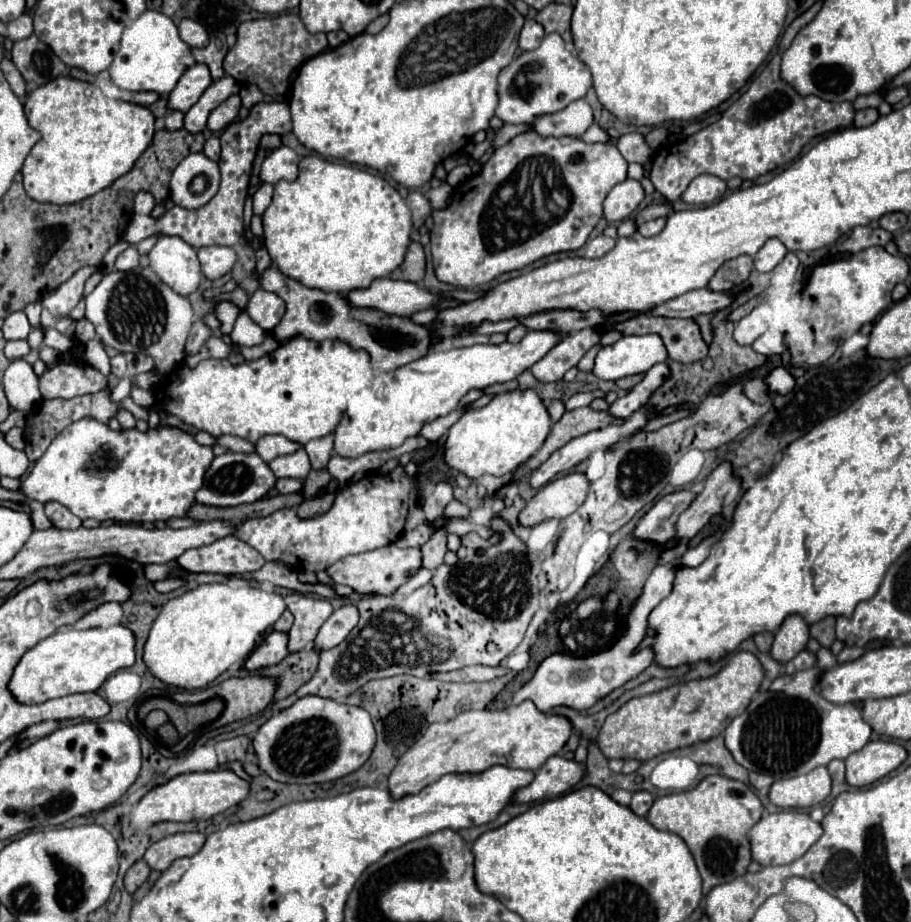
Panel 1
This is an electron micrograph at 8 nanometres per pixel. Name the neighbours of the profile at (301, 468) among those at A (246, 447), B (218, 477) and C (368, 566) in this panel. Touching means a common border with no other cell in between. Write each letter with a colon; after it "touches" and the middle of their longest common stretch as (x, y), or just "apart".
A: apart
B: touches (271, 471)
C: apart

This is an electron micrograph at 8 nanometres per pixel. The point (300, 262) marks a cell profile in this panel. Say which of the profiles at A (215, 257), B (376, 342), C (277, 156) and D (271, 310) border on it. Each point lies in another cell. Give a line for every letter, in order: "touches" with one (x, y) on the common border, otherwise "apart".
A: apart
B: touches (303, 283)
C: touches (291, 180)
D: apart

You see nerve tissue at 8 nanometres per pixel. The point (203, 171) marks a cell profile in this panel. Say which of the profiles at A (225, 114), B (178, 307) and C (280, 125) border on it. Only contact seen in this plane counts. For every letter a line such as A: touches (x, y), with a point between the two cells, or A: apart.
A: apart
B: apart
C: touches (212, 196)

